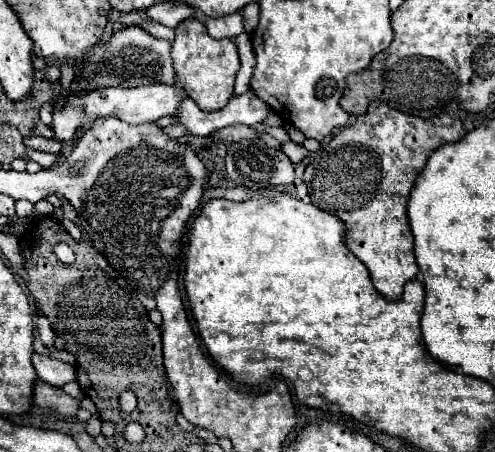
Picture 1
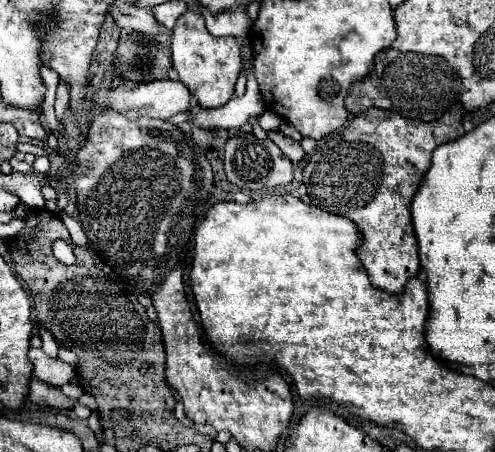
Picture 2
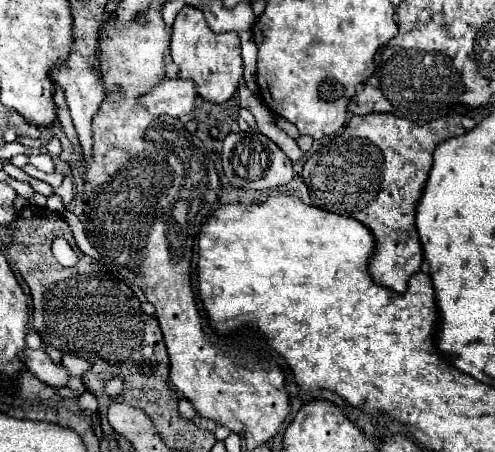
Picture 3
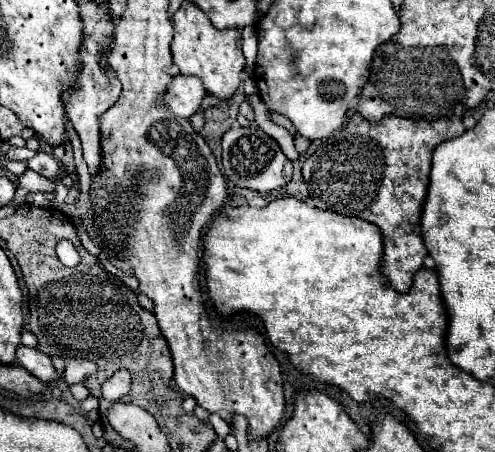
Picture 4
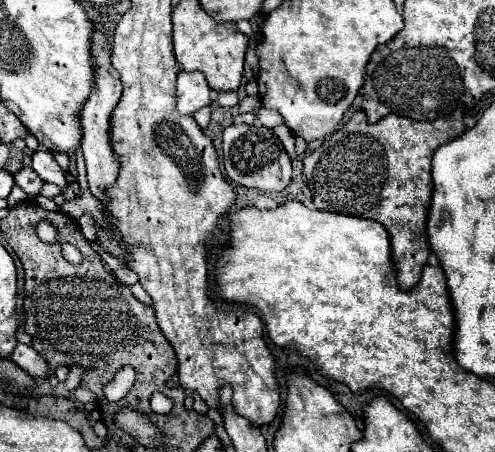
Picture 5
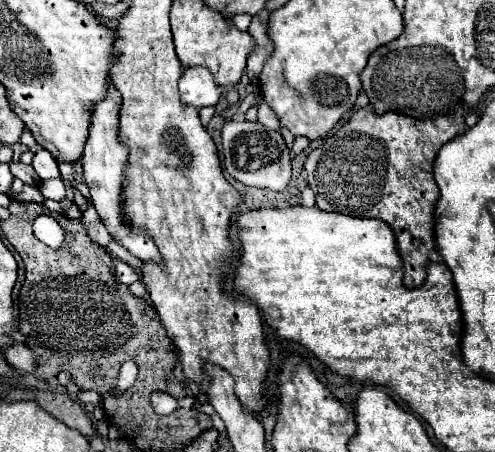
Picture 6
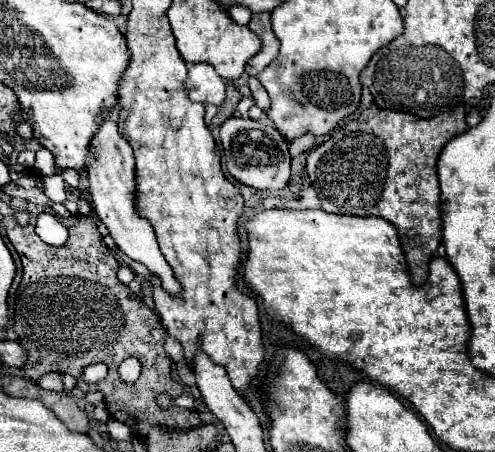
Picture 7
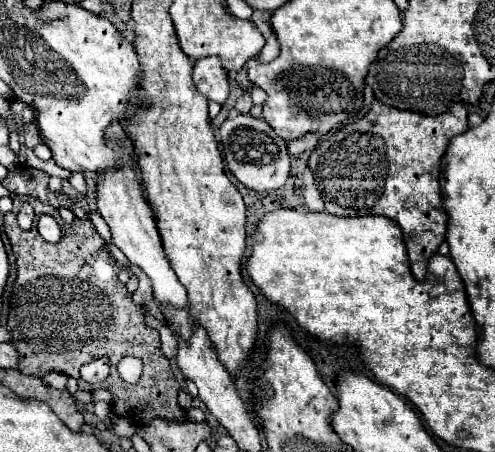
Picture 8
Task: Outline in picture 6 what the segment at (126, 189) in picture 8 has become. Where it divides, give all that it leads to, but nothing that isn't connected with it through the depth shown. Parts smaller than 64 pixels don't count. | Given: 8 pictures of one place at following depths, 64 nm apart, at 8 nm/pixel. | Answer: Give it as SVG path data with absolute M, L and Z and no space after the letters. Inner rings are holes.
M108 78L108 92L102 100L98 100L98 104L94 104L92 114L90 114L90 128L88 128L88 142L84 146L84 154L80 158L82 168L84 168L84 182L90 190L90 198L94 200L96 212L102 218L104 226L108 228L108 232L124 246L128 248L130 254L134 254L140 260L152 260L152 262L162 262L160 260L160 252L156 248L156 244L152 242L152 238L148 234L144 234L142 230L138 232L136 228L130 228L124 222L122 216L122 178L124 178L124 166L128 160L128 148L120 144L118 140L118 112L120 112L120 92L116 90L116 86L112 84L112 80Z

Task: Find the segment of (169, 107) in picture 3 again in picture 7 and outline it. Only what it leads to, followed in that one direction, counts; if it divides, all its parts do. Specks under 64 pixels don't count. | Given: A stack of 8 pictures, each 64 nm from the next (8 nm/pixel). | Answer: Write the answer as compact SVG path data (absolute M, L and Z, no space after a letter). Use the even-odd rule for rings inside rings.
M192 64L188 68L188 78L186 78L184 88L192 102L220 106L226 98L224 80L208 64Z

